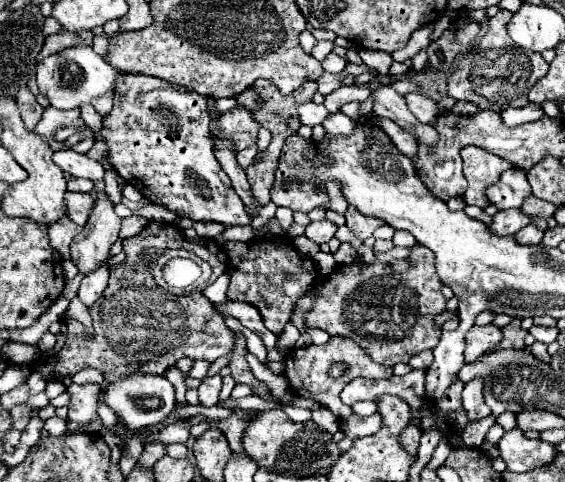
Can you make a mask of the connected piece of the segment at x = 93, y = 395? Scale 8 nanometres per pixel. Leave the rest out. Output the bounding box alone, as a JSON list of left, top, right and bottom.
[61,383,101,437]

